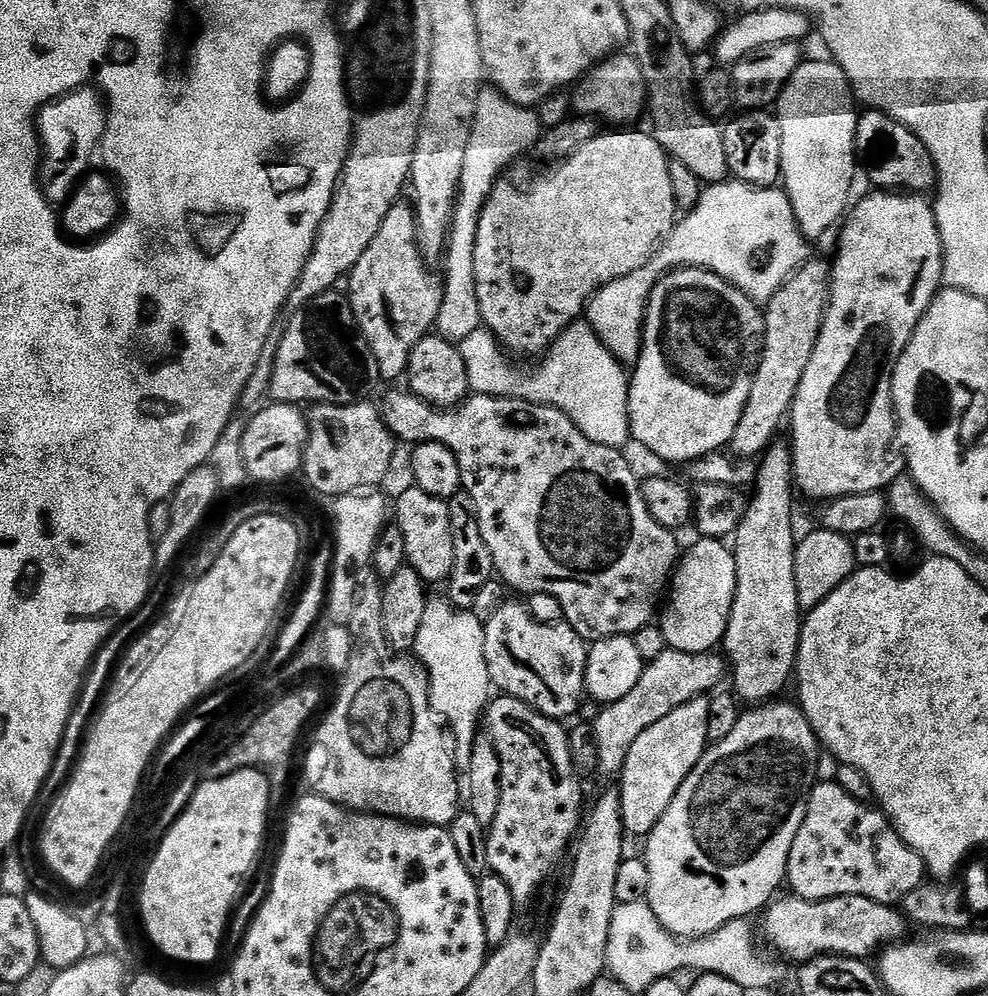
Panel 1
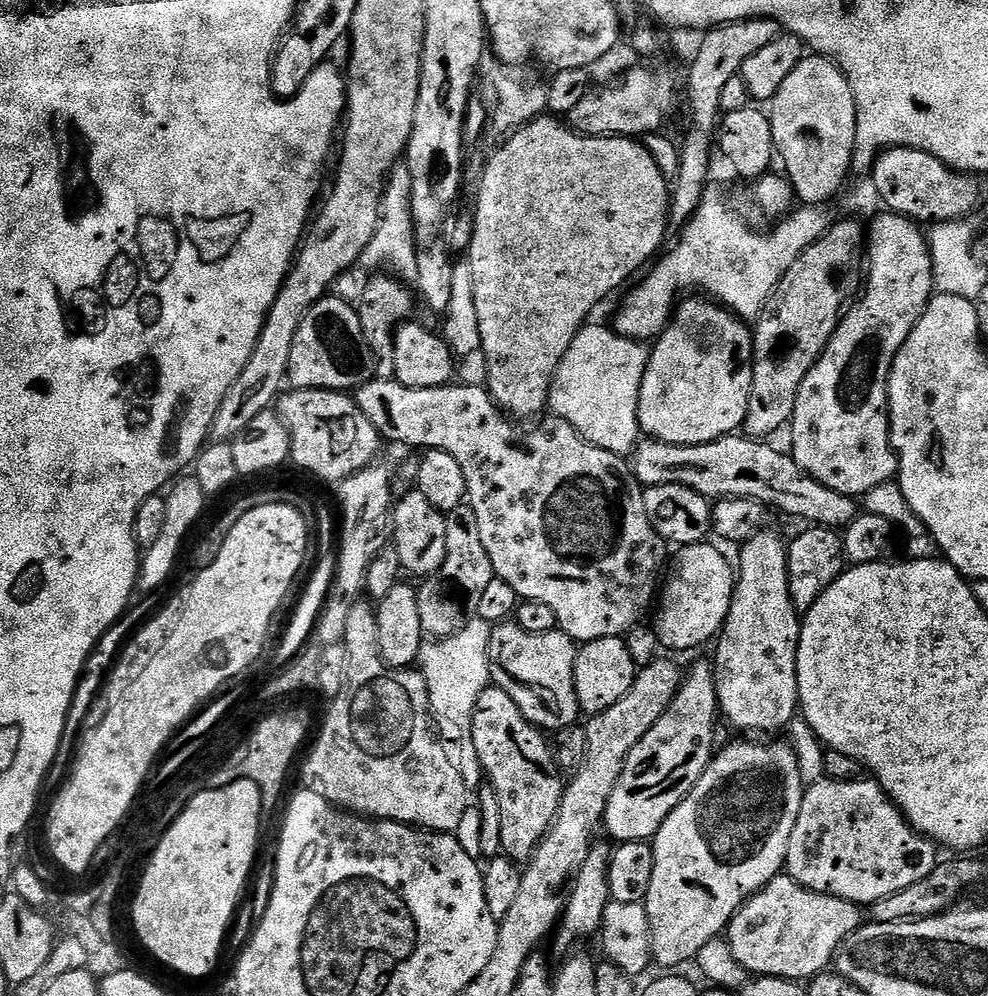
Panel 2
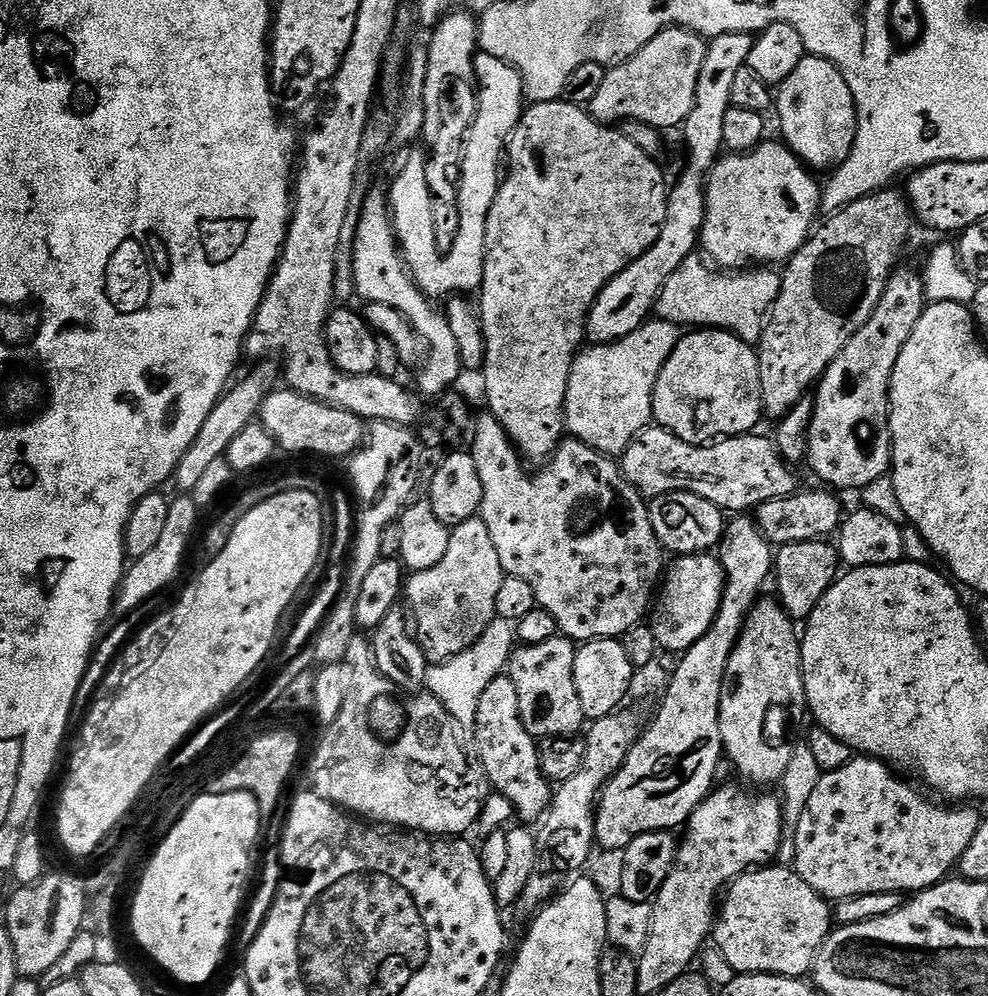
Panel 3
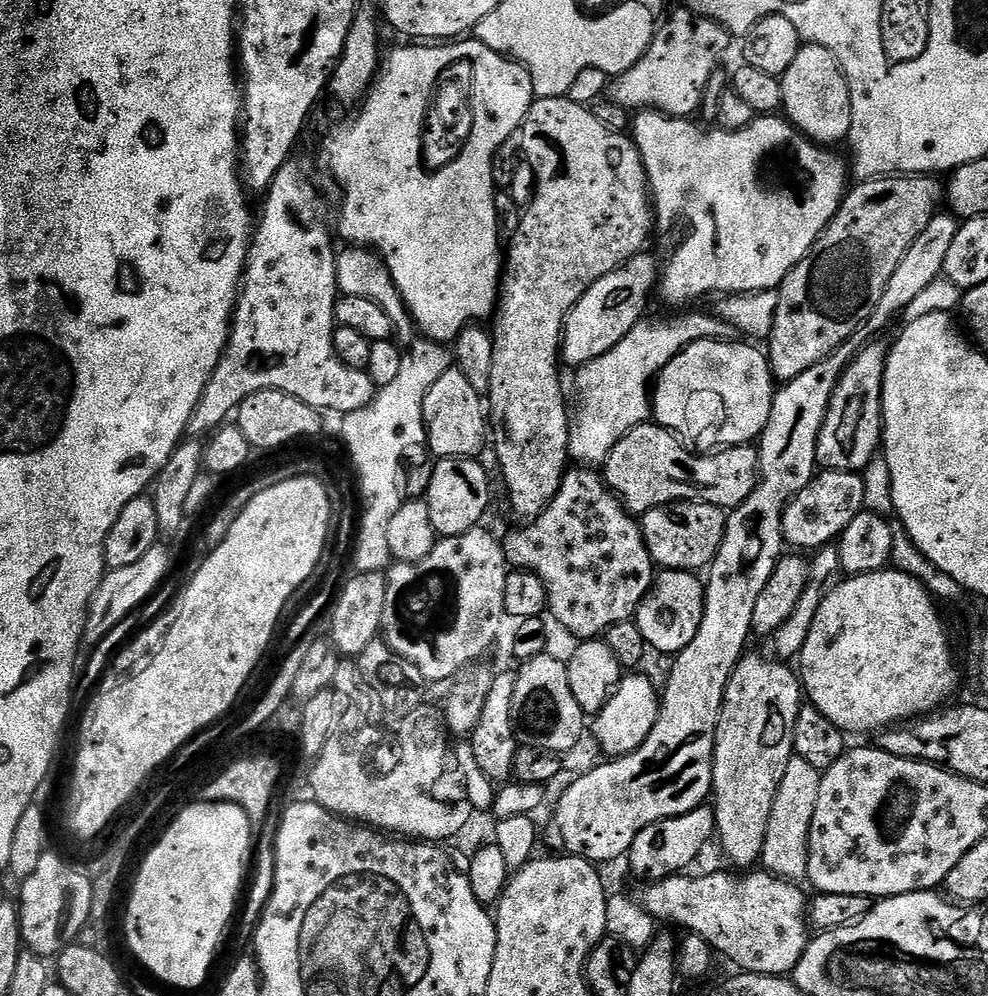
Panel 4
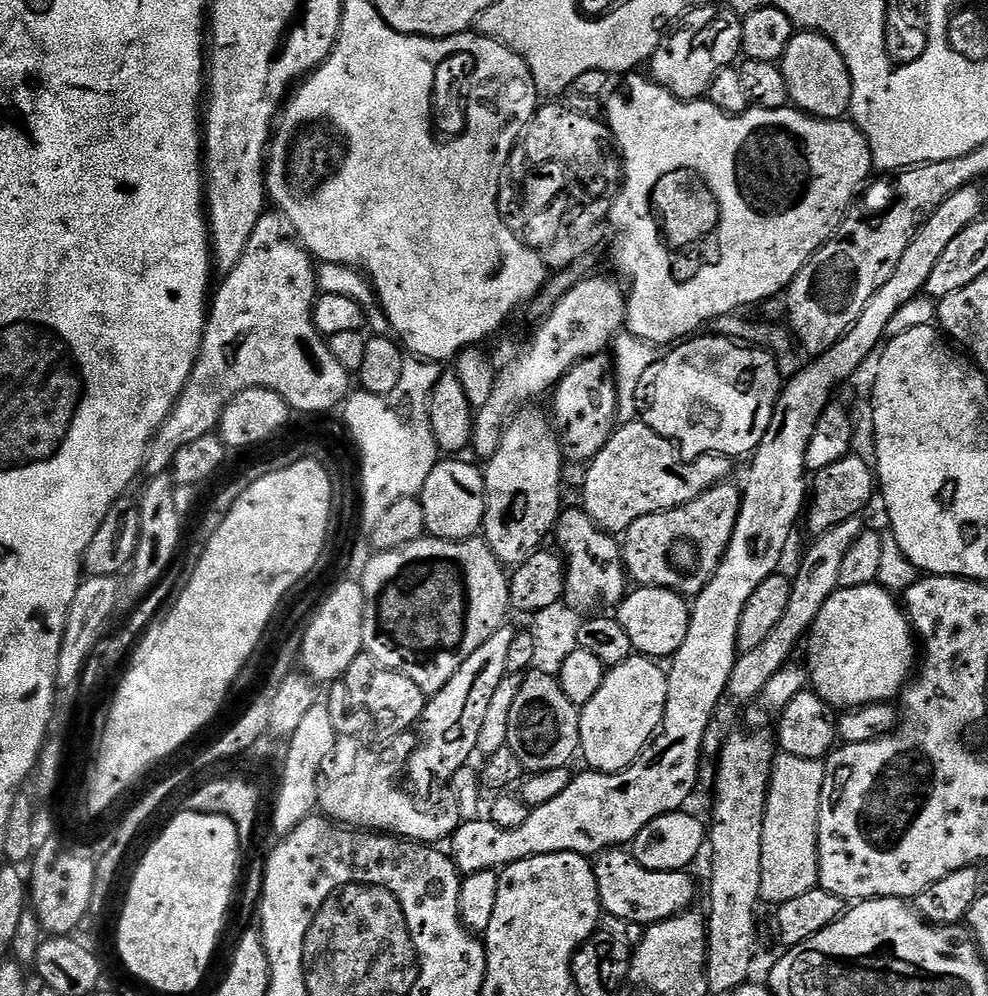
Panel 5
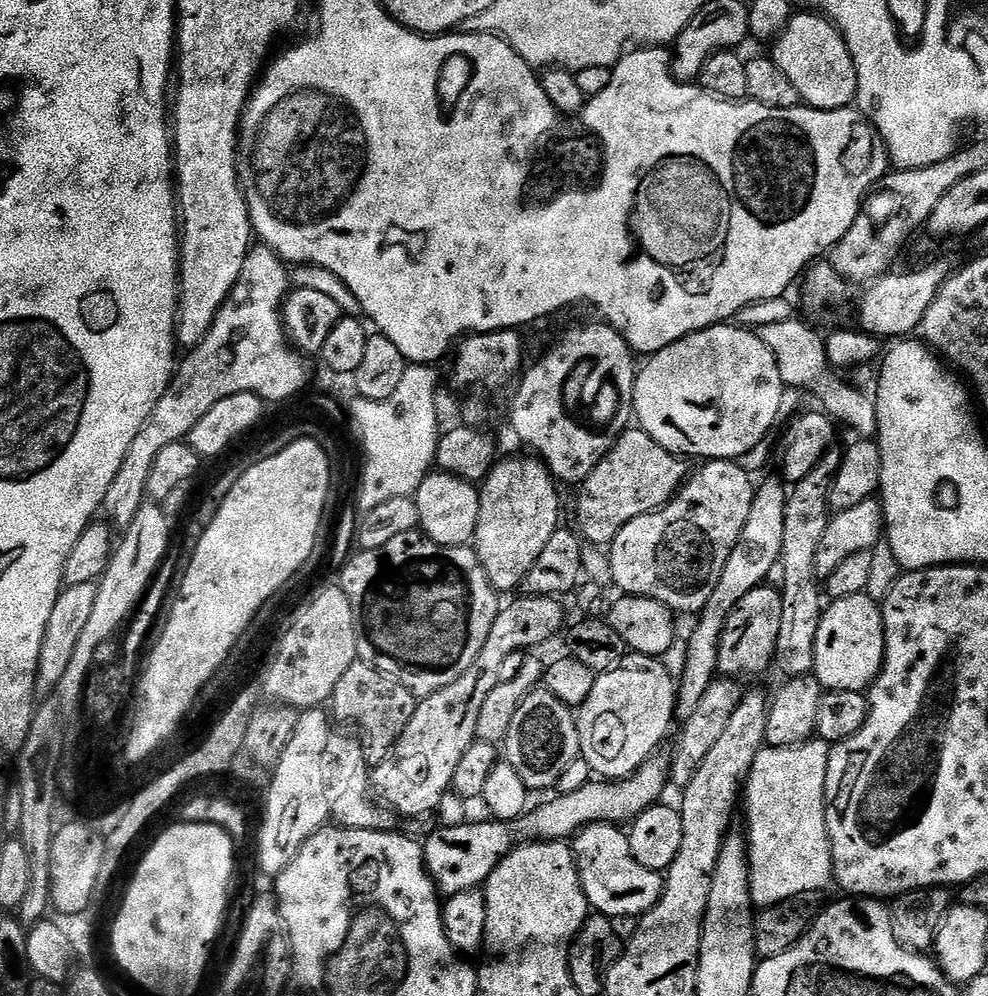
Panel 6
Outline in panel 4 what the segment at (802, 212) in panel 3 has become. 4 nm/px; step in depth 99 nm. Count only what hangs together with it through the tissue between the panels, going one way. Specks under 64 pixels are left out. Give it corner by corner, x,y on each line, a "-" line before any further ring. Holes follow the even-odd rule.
644,110
639,113
640,116
636,120
636,132
634,131
634,143
636,145
636,149
640,152
640,157
642,158
642,162
644,163
644,169
646,170
646,174
648,175
648,190
652,198
652,202
654,205
654,216
657,221
660,220
688,220
688,237
685,238
684,244
680,244
676,248
676,253
673,254
672,257
668,260
668,265
663,265
662,275
658,280
658,296
661,296
662,299
665,300
668,304
684,304
680,306
688,306
691,300
696,300
699,296
704,296
707,292
720,292
719,294
751,294
753,292
767,292
769,290
779,289
780,283
785,280
788,276
788,271
793,268
797,262
801,260
801,258
810,251
810,249
814,246
814,242
820,237
820,235
824,232
824,227
828,225
831,220
834,218
834,214
837,210
840,209
841,202
844,201
844,197
846,195
846,185
849,183
847,180
850,180
850,168
846,163
845,157
844,160
840,156
835,156
835,151
829,150
827,147
821,146
817,144
815,141
810,140
800,132
799,129
795,127
792,123
789,123
787,119
781,118
776,114
760,114
757,115
755,120
750,122
750,126
746,126
742,130
738,130
737,132
726,132
723,130
715,130
716,132
708,133
704,132
700,136
700,128
695,123
697,122
692,118
677,118
675,116
665,116
663,112
658,112
655,110

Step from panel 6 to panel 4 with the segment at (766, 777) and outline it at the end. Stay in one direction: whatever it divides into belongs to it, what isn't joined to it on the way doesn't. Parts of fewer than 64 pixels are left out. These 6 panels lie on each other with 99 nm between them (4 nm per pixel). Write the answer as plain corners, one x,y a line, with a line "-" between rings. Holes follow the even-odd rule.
793,755
791,762
786,766
786,778
782,778
778,786
778,794
774,798
774,810
770,810
770,822
764,835
762,864
773,876
800,882
808,875
808,835
810,834
810,822
814,818
814,802
818,802
821,775
822,773
814,770
814,766
810,766
810,762
806,762
801,756

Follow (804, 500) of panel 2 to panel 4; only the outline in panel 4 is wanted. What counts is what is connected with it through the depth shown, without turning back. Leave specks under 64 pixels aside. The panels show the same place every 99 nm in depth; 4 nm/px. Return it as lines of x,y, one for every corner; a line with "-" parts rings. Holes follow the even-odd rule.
645,422
630,430
614,446
602,465
604,483
624,502
633,514
649,512
662,504
699,502
716,508
736,508
756,489
760,471
760,454
752,446
721,448
715,454
693,453
667,428

